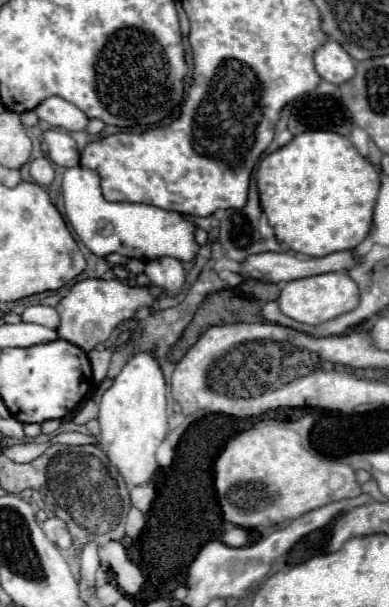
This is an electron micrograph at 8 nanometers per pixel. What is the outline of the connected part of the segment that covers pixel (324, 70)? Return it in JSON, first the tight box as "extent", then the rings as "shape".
{"extent":[313,38,355,84],"shape":[[[327,38],[325,44],[315,50],[313,58],[317,74],[331,84],[343,84],[355,74],[355,60],[339,42],[333,42],[331,38]]]}

